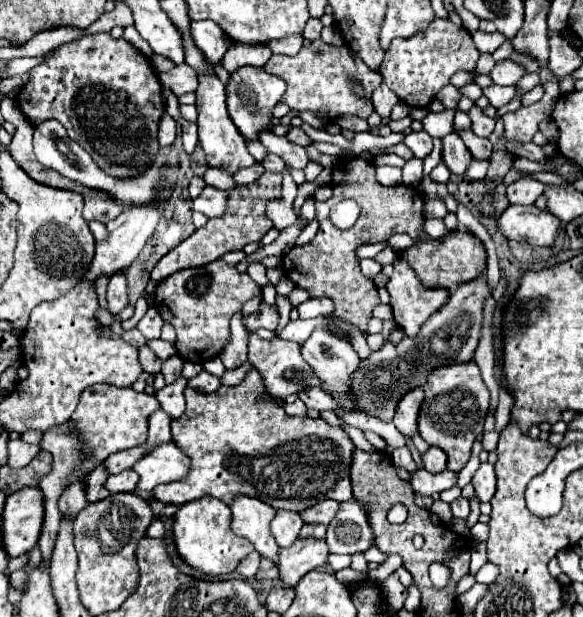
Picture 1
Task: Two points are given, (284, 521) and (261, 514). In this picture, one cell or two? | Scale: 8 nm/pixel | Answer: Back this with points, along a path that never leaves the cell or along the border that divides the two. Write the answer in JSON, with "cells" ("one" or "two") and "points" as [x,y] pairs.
{"cells":"two","points":[[278,509],[276,516],[271,522],[270,529],[280,549]]}

